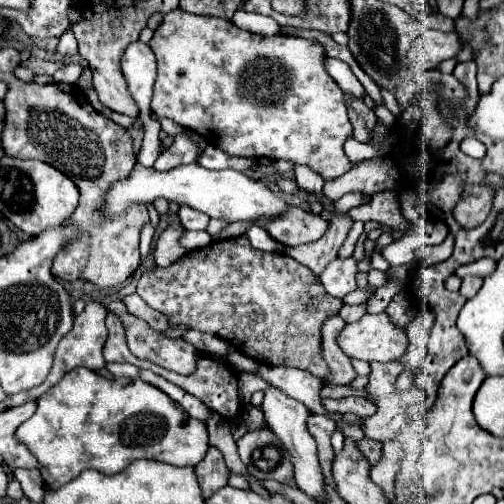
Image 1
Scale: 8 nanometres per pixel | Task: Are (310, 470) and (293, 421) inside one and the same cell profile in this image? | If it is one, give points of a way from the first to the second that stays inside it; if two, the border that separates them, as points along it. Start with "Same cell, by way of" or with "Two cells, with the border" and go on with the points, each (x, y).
Same cell, by way of (302, 446)

